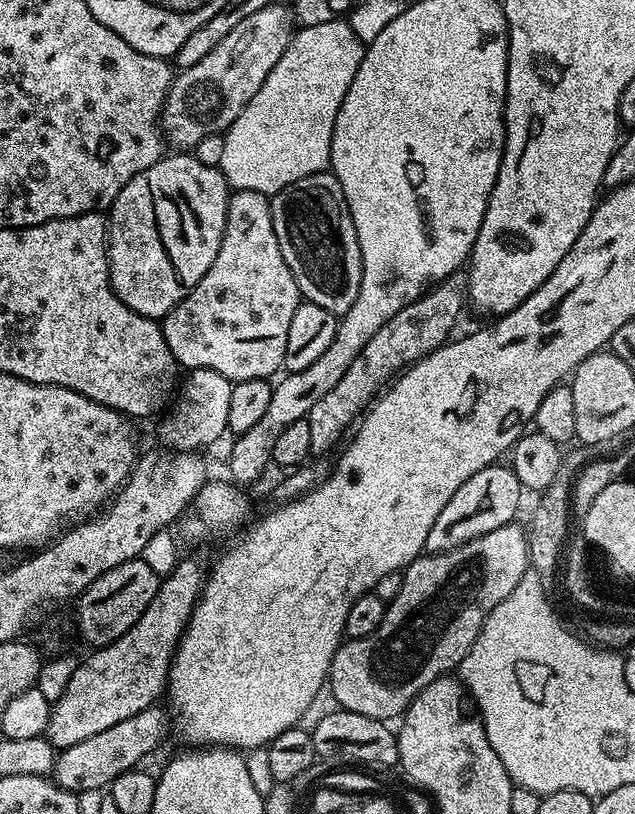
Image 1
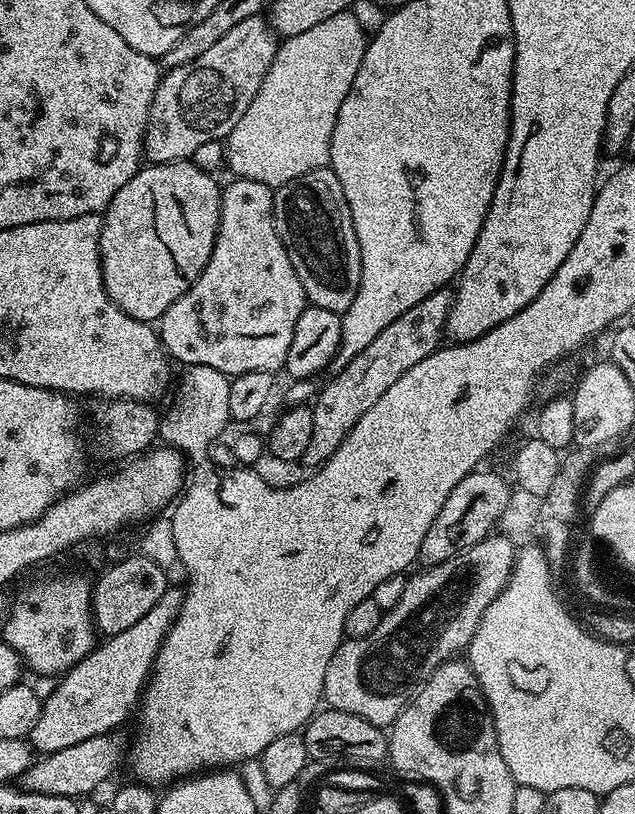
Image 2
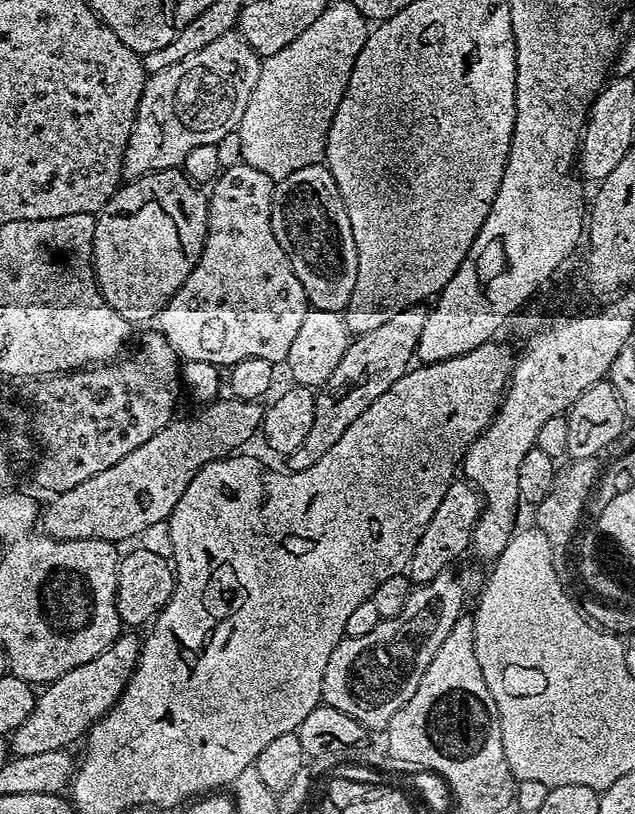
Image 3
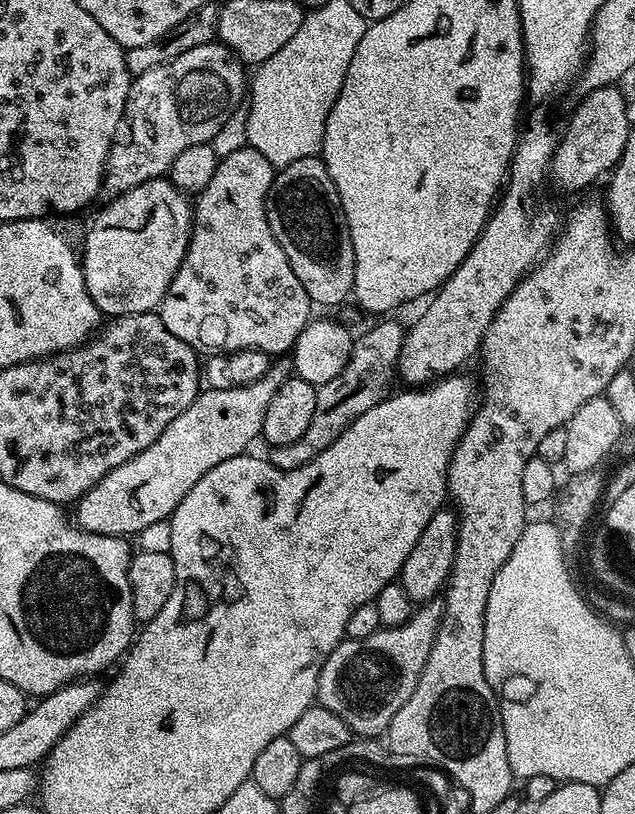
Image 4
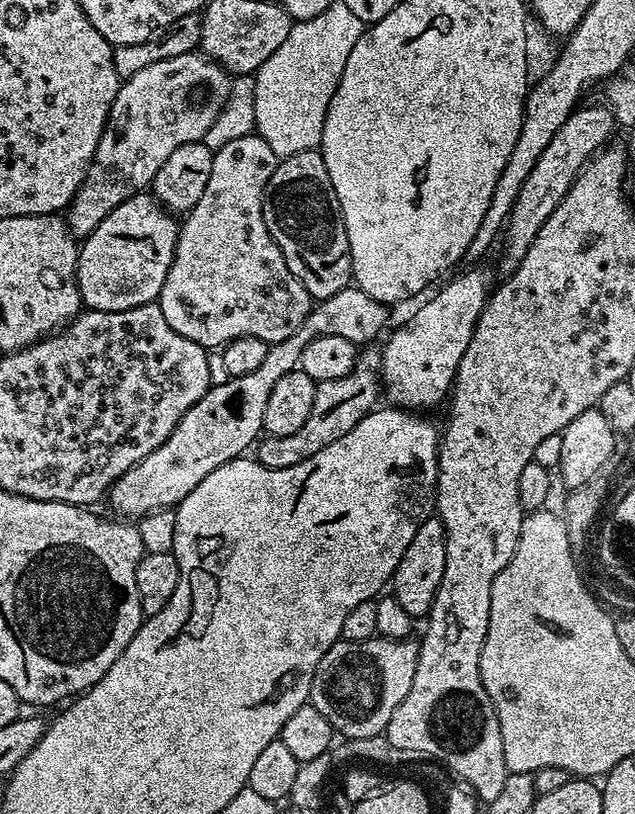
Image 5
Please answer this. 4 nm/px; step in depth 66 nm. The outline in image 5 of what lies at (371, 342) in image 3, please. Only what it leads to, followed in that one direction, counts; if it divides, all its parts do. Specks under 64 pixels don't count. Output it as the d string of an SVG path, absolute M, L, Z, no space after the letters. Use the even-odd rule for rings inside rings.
M368 346L357 355L356 366L342 378L333 380L322 380L317 383L314 406L310 410L310 418L306 418L306 423L294 434L285 436L265 435L259 441L258 459L261 464L271 468L285 468L294 466L310 454L318 454L318 450L330 446L330 442L338 442L342 434L347 434L362 422L366 413L373 411L377 407L376 395L379 397L382 392L380 382L380 352L374 347Z

